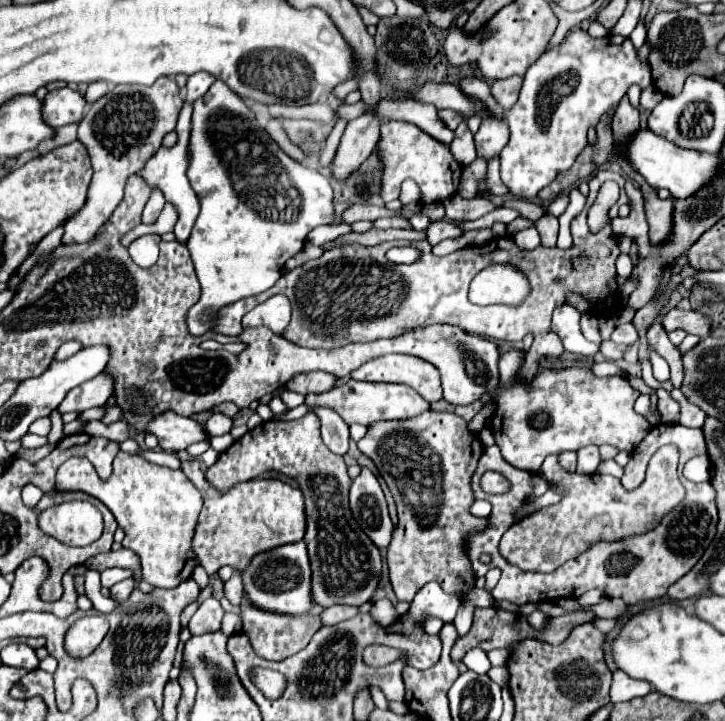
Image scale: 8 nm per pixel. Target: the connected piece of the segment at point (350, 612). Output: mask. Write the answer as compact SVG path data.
M330 606L322 612L324 624L338 624L340 620L348 620L358 614L358 606Z

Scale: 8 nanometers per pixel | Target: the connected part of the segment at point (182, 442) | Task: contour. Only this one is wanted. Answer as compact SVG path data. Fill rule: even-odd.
M174 412L154 416L146 430L158 438L160 448L166 452L180 452L186 450L186 446L190 446L192 442L208 440L208 434L204 434L204 426L200 422L196 422L194 418L178 416Z

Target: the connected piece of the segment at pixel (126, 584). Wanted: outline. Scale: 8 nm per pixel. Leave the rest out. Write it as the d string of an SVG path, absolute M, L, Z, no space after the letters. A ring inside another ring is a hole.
M126 578L124 582L118 582L110 588L110 596L116 600L116 602L124 602L128 598L128 594L132 594L132 590L136 588L136 582L134 578Z

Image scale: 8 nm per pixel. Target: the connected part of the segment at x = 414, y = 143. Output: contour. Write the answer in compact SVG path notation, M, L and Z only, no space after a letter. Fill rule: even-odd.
M390 120L380 126L380 156L384 160L384 176L382 176L382 200L392 202L400 198L400 186L404 180L414 180L420 188L420 202L432 204L442 198L450 198L456 194L462 174L462 164L450 152L450 146L432 138L416 124Z

